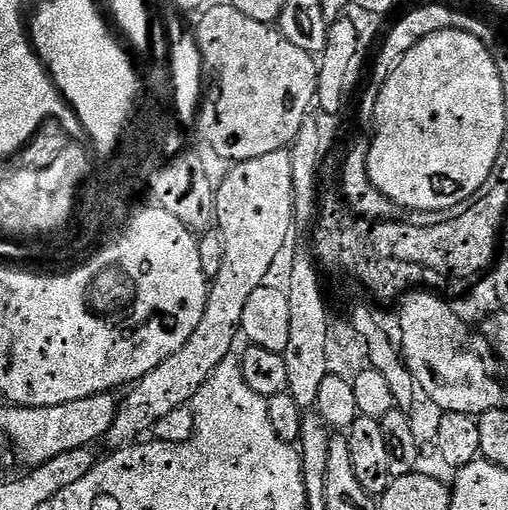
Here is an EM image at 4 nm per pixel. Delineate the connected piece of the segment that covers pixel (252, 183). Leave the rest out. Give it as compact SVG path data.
M290 150L265 153L265 157L253 157L244 163L234 164L230 169L232 171L223 180L218 180L215 188L215 223L217 228L219 227L217 238L223 242L223 256L221 271L213 276L209 283L205 313L201 313L201 322L197 324L197 329L193 329L193 337L189 337L189 341L185 341L185 345L181 345L181 349L177 349L173 357L165 357L165 361L161 361L157 369L145 373L145 377L141 377L138 383L126 392L128 395L121 399L109 433L105 437L108 448L130 447L132 443L142 440L146 431L148 434L155 428L157 421L161 421L165 413L173 413L173 409L181 409L190 404L201 385L209 381L213 369L217 369L217 365L221 365L221 361L225 361L234 352L231 350L235 347L235 338L240 338L242 314L250 294L263 285L265 273L269 271L285 242L285 235L294 221L293 165Z

